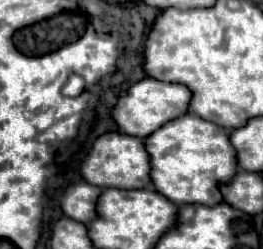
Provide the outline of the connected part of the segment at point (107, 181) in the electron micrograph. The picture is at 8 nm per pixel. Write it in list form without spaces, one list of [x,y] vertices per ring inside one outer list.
[[[103,133],[93,141],[91,151],[81,161],[81,177],[97,187],[117,187],[117,189],[143,189],[149,181],[149,155],[143,147],[143,141],[123,133]]]

